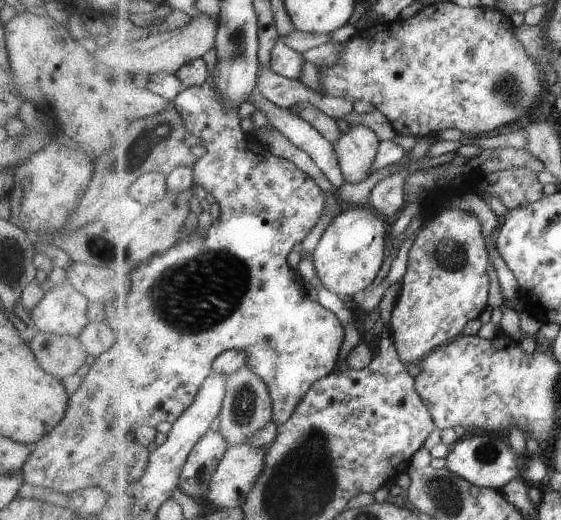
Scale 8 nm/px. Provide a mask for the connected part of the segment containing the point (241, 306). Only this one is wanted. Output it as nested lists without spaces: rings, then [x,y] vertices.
[[[209,77],[204,85],[189,87],[179,93],[173,99],[173,103],[178,107],[178,111],[182,113],[190,134],[202,139],[201,143],[206,152],[193,167],[195,169],[195,183],[201,185],[207,193],[210,193],[216,199],[220,207],[219,216],[208,227],[204,238],[198,236],[195,231],[189,232],[188,236],[179,239],[178,243],[172,249],[166,251],[164,255],[156,255],[150,261],[140,263],[140,267],[131,271],[129,276],[132,278],[132,289],[130,289],[132,293],[128,293],[126,299],[124,299],[124,295],[118,295],[118,297],[112,297],[110,301],[102,303],[105,311],[105,322],[116,333],[116,341],[112,342],[112,345],[104,353],[89,360],[82,371],[79,386],[68,398],[62,419],[46,435],[31,445],[30,455],[28,455],[24,465],[21,467],[23,481],[28,485],[44,487],[44,489],[52,489],[52,491],[59,491],[64,494],[86,487],[100,487],[114,501],[120,499],[125,501],[130,494],[131,483],[126,477],[126,471],[118,469],[118,462],[113,453],[118,453],[119,449],[123,449],[124,453],[126,453],[132,441],[146,437],[162,422],[168,421],[168,423],[173,424],[178,421],[180,416],[194,403],[202,384],[212,371],[212,364],[220,357],[221,353],[230,349],[244,351],[248,355],[247,366],[256,375],[260,375],[260,377],[264,378],[264,381],[267,381],[275,408],[273,420],[278,425],[286,424],[288,419],[294,415],[299,403],[311,391],[312,385],[316,381],[338,369],[337,365],[341,356],[340,349],[342,349],[342,343],[344,343],[344,325],[342,325],[342,321],[338,319],[336,313],[322,307],[317,300],[304,299],[302,285],[250,285],[250,283],[264,283],[268,279],[272,279],[272,281],[278,279],[278,283],[296,283],[298,270],[294,271],[294,268],[290,267],[290,263],[288,263],[289,256],[292,249],[296,247],[296,243],[300,243],[304,237],[310,234],[310,231],[314,229],[314,226],[326,211],[326,207],[328,207],[326,203],[327,193],[322,191],[318,187],[318,183],[312,177],[308,177],[304,171],[298,169],[292,161],[276,157],[274,153],[270,153],[268,146],[244,131],[242,123],[240,123],[241,115],[238,105],[220,101],[220,98],[216,97],[216,95],[218,95],[218,87],[212,83],[212,77]]]

